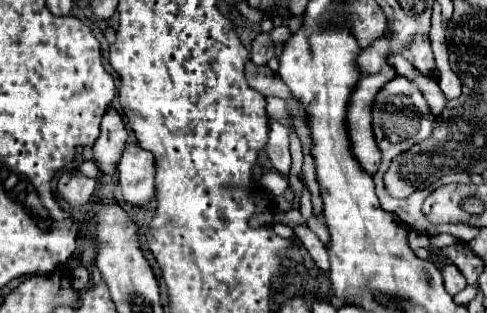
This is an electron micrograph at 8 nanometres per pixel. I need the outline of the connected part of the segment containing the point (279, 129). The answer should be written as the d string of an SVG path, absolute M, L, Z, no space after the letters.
M278 121L269 123L268 144L266 144L266 154L270 164L276 168L278 174L282 176L290 176L290 166L292 166L292 158L290 158L290 143L287 128Z

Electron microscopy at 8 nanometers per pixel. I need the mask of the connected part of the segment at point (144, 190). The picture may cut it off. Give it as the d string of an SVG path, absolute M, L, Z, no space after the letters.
M128 144L124 148L124 154L122 154L116 168L118 168L120 194L124 196L126 202L144 204L154 196L154 190L156 190L156 184L154 184L154 154L150 154L148 150L142 150L138 144Z

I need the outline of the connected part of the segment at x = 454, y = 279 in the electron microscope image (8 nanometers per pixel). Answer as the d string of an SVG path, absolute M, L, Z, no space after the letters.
M452 264L442 266L442 276L444 276L444 284L446 284L448 294L454 296L454 294L458 294L460 290L466 288L466 278L464 278L462 272L460 272L456 266L452 266Z

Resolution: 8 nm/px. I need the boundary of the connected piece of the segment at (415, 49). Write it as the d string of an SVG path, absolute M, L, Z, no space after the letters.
M416 34L414 42L410 46L410 54L412 54L412 64L418 68L418 72L428 74L428 72L432 72L432 68L436 68L428 36L422 38L422 34Z

